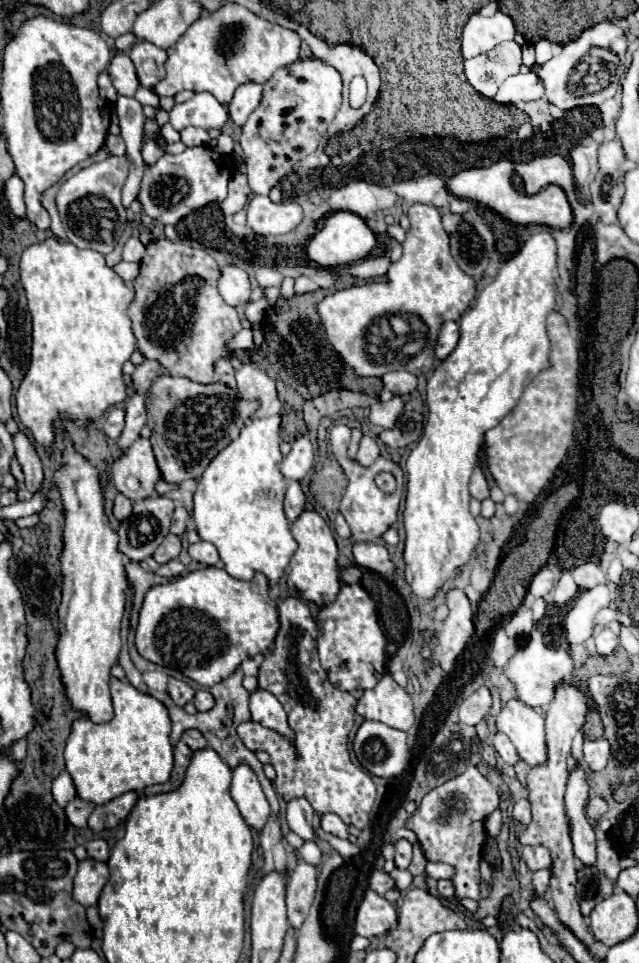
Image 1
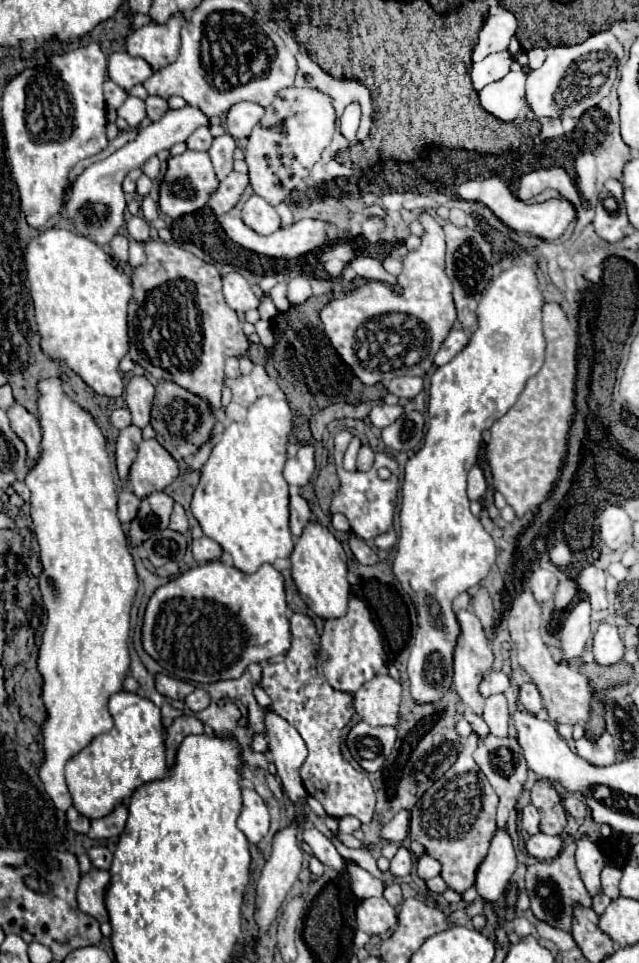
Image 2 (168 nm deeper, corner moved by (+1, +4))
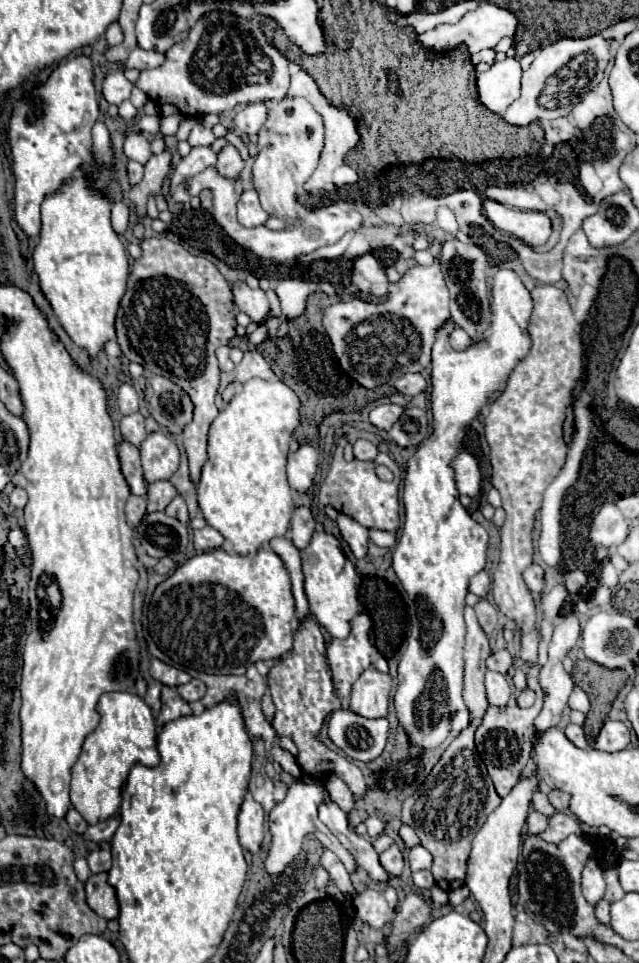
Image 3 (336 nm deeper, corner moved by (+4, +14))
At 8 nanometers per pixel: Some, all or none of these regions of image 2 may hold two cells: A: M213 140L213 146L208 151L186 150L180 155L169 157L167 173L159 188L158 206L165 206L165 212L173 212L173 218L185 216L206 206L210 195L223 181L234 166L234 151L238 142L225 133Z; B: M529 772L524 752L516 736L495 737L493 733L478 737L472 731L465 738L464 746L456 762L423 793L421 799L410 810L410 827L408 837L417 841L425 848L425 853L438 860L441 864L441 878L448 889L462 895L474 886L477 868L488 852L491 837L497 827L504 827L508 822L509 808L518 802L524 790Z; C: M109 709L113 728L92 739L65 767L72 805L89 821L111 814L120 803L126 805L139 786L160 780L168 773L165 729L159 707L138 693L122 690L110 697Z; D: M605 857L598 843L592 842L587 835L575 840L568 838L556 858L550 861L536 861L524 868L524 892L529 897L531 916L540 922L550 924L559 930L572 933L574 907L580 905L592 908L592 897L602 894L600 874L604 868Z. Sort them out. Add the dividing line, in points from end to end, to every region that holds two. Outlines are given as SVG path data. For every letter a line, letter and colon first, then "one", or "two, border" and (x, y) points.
A: two, border (208, 151), (213, 171), (219, 183)
B: two, border (478, 737), (472, 757), (499, 799), (495, 810), (495, 823), (498, 826)
C: one
D: two, border (576, 840), (575, 865), (584, 888), (592, 896)

